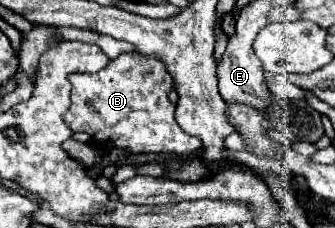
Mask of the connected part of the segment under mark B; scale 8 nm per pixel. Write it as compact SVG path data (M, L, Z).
M121 56L95 74L73 74L69 76L69 82L73 90L65 122L71 130L87 132L103 150L111 150L115 146L133 154L185 154L203 146L199 138L185 134L175 124L175 106L167 98L173 88L173 78L165 72L165 66L159 60L153 60L153 56Z

